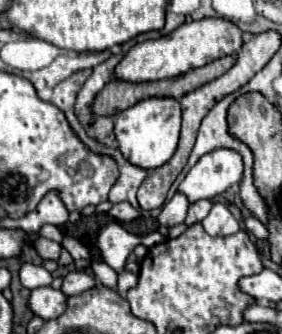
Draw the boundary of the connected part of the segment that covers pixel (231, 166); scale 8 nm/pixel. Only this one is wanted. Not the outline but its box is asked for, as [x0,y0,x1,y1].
[178,147,242,203]

